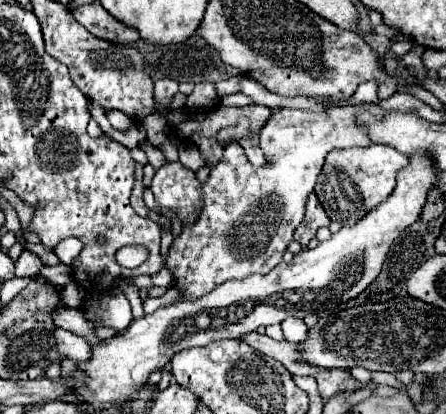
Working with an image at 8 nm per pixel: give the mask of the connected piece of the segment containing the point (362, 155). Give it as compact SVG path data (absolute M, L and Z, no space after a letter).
M371 144L367 148L339 148L329 152L315 184L315 194L327 216L341 226L357 224L367 212L377 208L393 192L397 172L409 166L409 156L387 144Z

